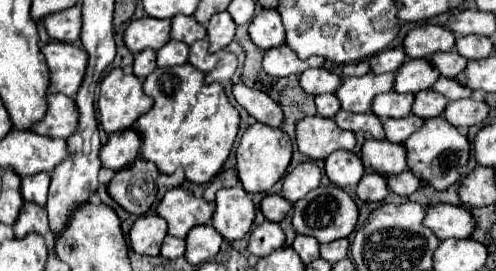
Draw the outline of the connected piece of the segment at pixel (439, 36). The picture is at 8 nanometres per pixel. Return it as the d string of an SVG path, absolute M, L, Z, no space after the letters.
M418 25L412 27L404 37L404 51L410 59L430 59L436 51L454 49L454 33L438 25Z

